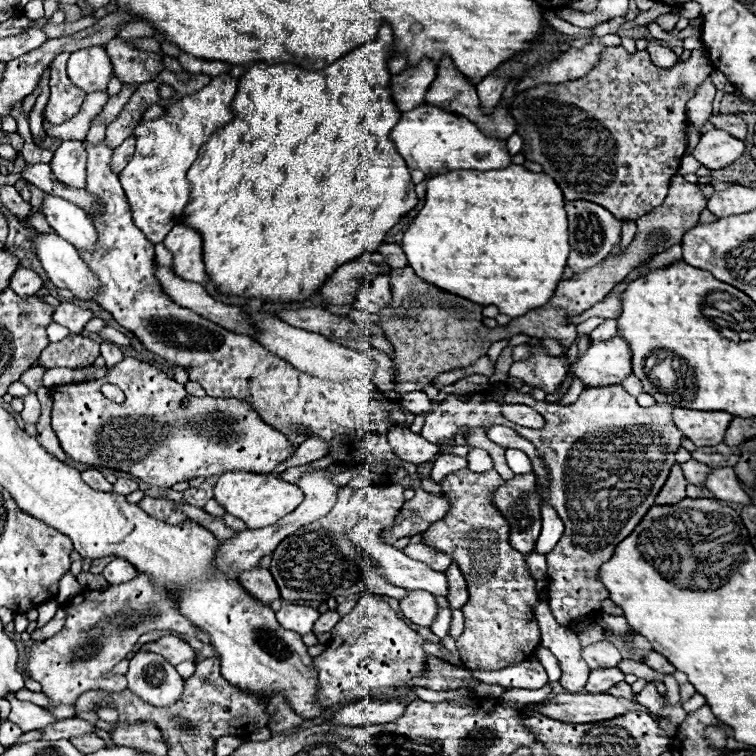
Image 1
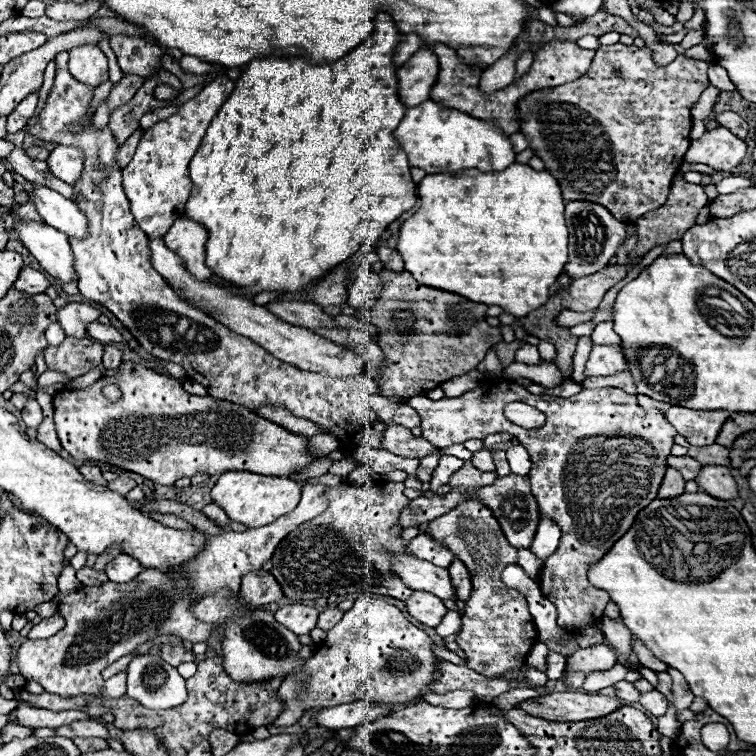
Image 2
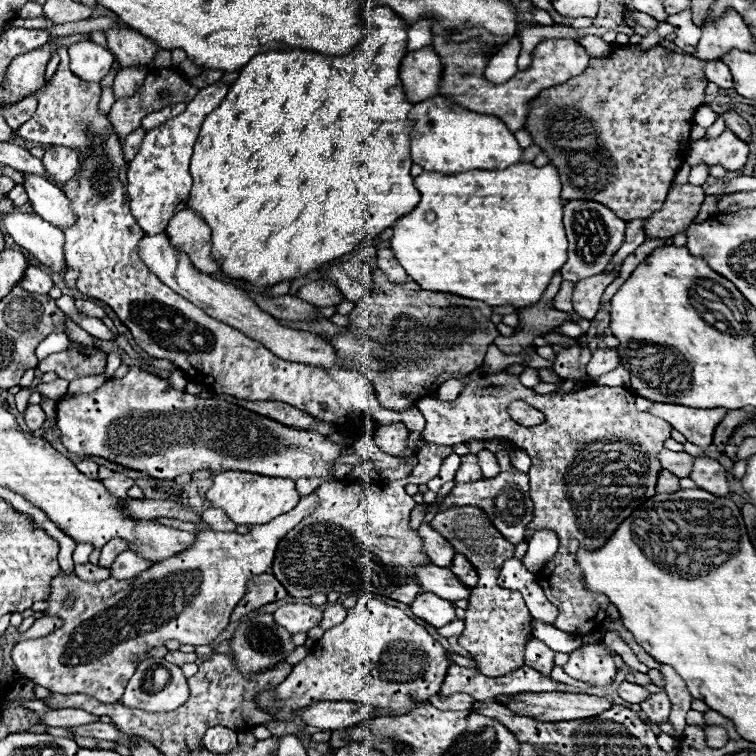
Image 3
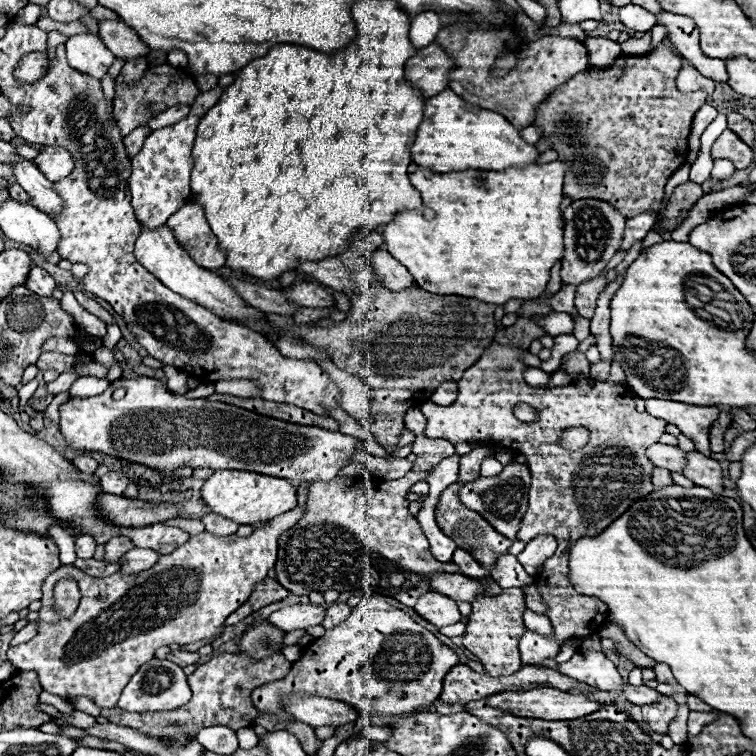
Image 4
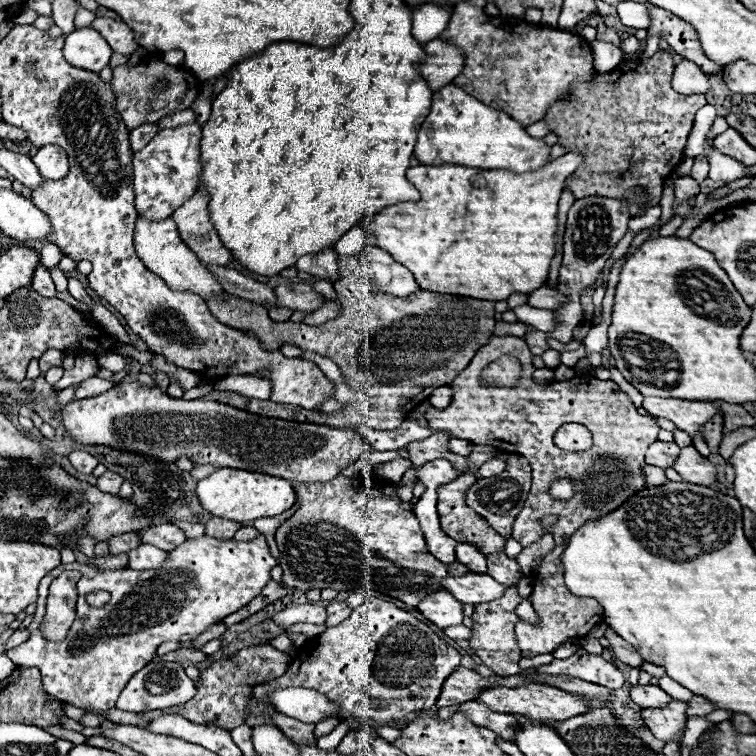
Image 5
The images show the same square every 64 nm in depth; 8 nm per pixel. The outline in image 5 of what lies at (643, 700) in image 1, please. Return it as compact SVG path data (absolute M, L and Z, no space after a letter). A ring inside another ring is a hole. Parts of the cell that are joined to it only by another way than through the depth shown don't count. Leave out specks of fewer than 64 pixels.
M672 700L666 708L642 708L642 718L658 740L680 744L682 732L688 722L686 708L686 702Z

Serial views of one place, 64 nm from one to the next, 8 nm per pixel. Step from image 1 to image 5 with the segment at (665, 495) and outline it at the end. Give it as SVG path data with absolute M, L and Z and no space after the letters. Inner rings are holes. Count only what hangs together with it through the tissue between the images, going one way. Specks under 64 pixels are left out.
M644 464L644 468L642 468L642 476L644 476L644 480L646 480L650 486L664 484L664 480L666 480L664 470L662 470L662 468L656 468L656 466L650 466L650 464Z

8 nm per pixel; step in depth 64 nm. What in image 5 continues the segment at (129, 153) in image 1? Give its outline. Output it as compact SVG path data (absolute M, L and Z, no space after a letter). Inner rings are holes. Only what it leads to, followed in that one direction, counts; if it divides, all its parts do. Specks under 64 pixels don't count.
M142 124L140 128L134 128L130 132L130 142L132 142L132 150L138 152L142 150L162 128L158 124Z

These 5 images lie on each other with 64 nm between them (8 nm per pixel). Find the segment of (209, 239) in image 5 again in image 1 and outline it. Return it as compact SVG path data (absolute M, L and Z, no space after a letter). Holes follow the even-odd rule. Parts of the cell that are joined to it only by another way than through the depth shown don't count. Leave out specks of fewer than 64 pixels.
M176 224L164 238L164 246L174 254L174 272L184 280L206 282L208 274L202 262L202 236L198 230Z

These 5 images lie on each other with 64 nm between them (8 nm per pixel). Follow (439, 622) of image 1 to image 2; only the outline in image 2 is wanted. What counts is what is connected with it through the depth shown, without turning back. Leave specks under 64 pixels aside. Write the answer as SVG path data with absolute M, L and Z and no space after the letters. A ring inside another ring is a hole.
M448 610L448 614L444 616L444 620L442 620L442 624L438 624L436 626L436 632L442 636L442 638L446 638L446 636L452 636L452 634L458 634L460 632L460 614L458 612L454 612L454 610Z

